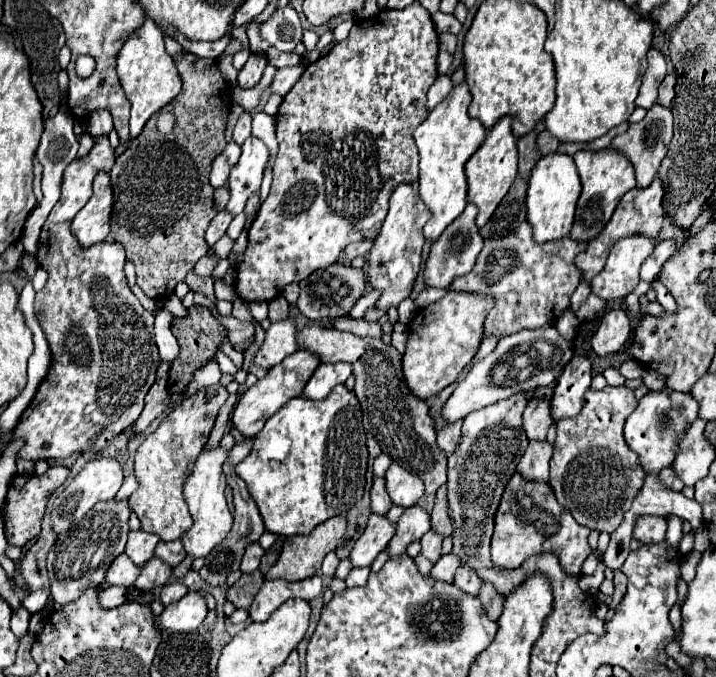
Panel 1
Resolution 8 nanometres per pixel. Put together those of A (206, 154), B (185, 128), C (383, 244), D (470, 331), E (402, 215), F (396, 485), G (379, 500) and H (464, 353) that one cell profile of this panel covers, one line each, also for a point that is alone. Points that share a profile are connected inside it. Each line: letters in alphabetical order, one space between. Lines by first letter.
A B
C E
D H
F
G

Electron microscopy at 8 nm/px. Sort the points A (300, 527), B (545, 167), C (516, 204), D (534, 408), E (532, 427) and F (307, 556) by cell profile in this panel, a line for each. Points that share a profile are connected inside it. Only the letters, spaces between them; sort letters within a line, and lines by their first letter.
A
B
C
D E
F

